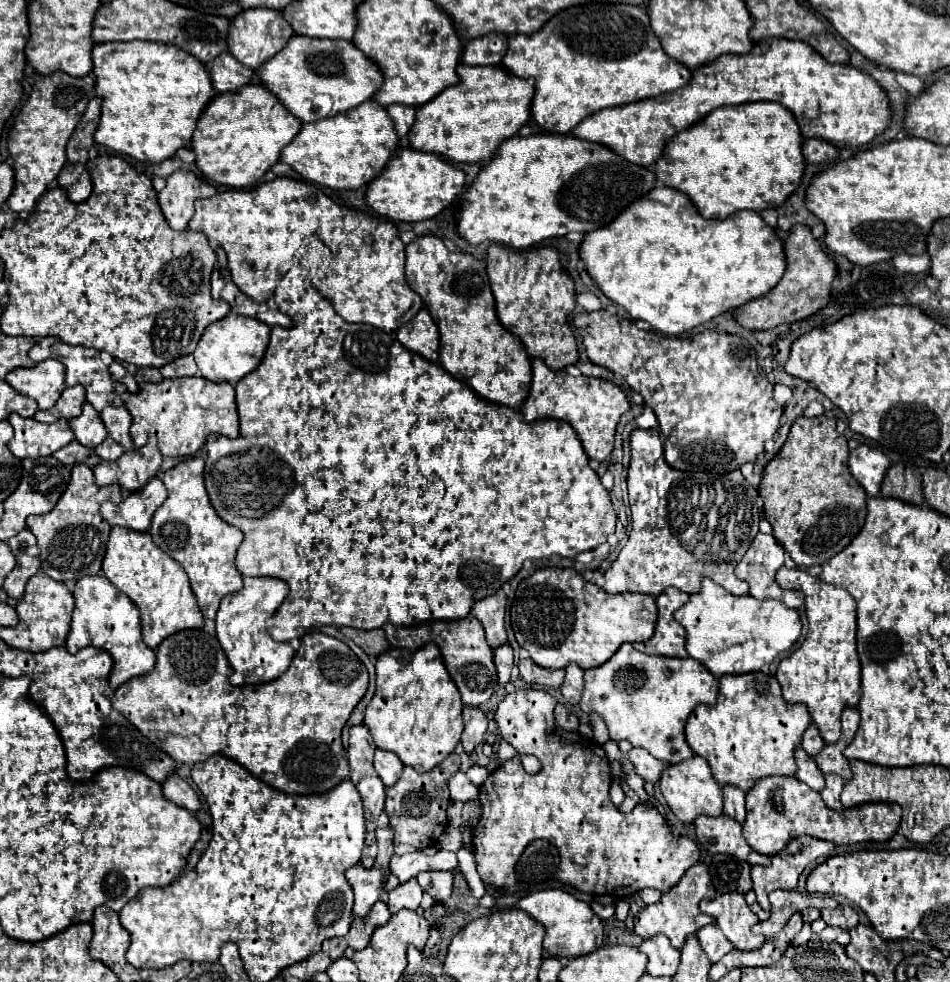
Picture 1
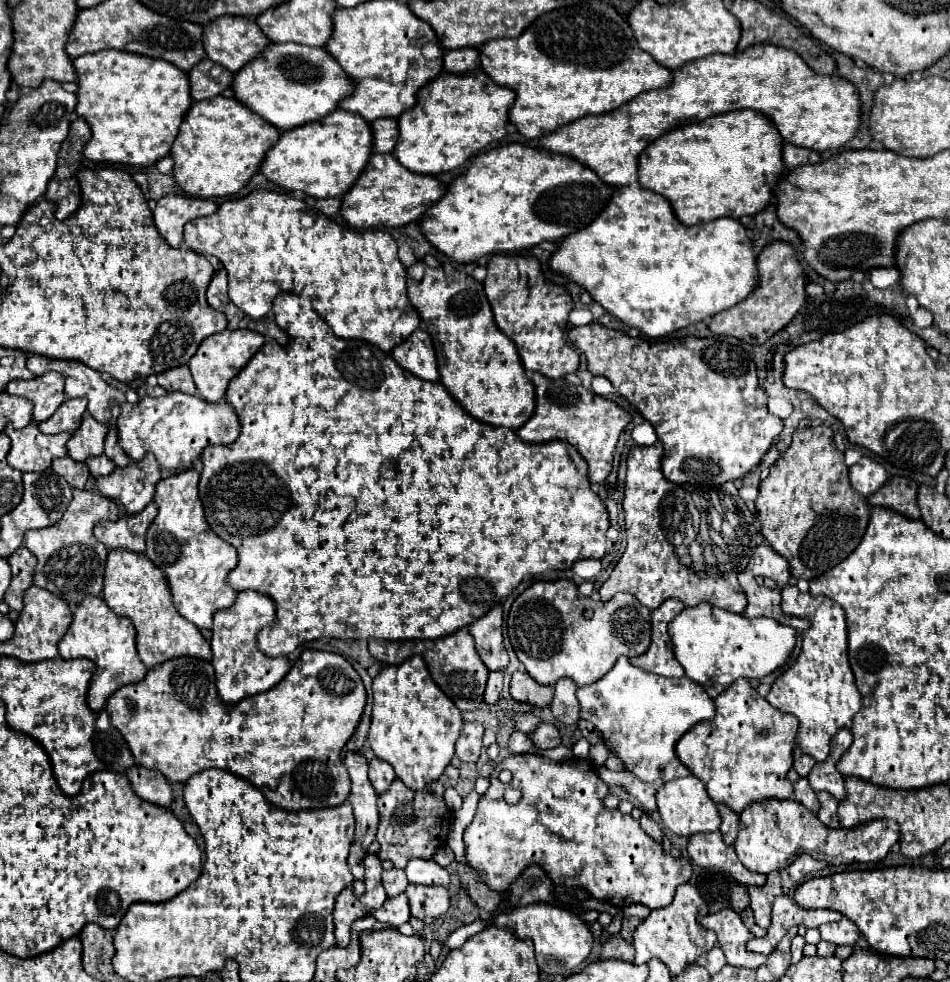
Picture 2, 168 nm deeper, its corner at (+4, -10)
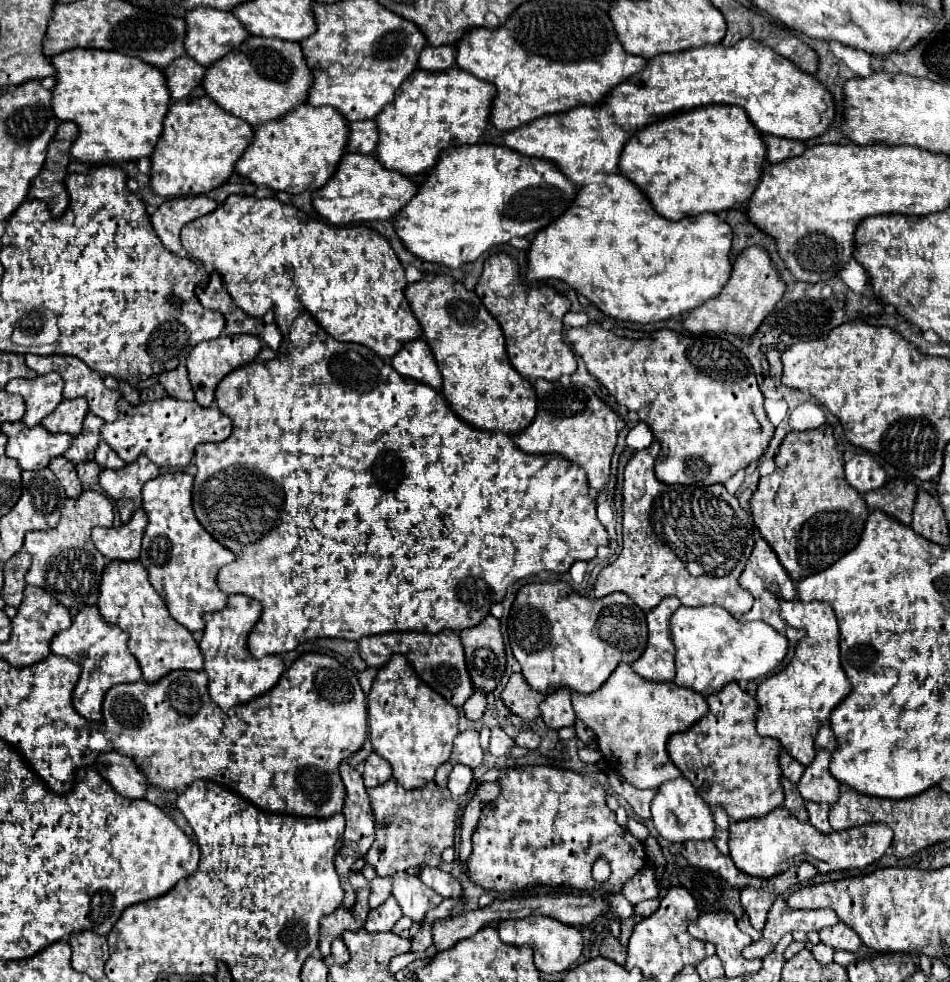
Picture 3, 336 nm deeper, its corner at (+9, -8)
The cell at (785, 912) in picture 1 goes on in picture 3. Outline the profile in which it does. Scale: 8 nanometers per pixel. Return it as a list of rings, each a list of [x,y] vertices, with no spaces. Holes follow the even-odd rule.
[[[779,896],[769,914],[767,914],[767,924],[763,928],[763,938],[759,942],[753,942],[751,946],[747,946],[747,950],[743,950],[743,956],[747,960],[751,958],[759,958],[763,960],[767,954],[771,954],[777,946],[777,942],[787,934],[787,932],[795,932],[795,930],[803,930],[803,932],[813,932],[813,930],[821,930],[827,926],[835,926],[839,922],[837,914],[833,910],[791,910],[785,904],[785,898]]]

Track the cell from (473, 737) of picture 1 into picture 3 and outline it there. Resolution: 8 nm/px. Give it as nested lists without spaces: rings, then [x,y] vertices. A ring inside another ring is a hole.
[[[465,730],[459,732],[453,742],[453,762],[465,764],[469,768],[477,768],[483,760],[483,750],[479,746],[479,732],[477,730]]]

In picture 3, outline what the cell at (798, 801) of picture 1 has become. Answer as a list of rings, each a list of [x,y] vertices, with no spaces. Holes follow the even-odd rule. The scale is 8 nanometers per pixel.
[[[775,808],[763,818],[731,822],[729,826],[729,854],[735,866],[741,872],[757,878],[773,878],[803,860],[809,860],[823,874],[833,870],[863,870],[871,862],[879,860],[891,842],[893,830],[887,824],[867,824],[843,832],[823,834],[809,822],[801,824],[785,808]]]

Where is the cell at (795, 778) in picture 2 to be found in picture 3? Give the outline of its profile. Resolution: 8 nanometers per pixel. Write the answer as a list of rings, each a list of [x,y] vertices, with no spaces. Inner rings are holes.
[[[787,778],[781,780],[783,790],[785,790],[785,808],[799,820],[799,822],[807,822],[807,810],[805,810],[805,800],[801,798],[801,794],[797,792],[797,786],[793,782],[789,782]]]

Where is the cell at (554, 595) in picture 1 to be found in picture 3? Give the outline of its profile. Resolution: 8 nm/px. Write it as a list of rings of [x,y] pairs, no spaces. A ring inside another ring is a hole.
[[[567,582],[527,584],[517,592],[509,614],[509,642],[513,656],[521,664],[521,672],[529,686],[537,692],[553,688],[569,688],[573,692],[591,694],[603,686],[621,662],[635,662],[647,644],[645,612],[627,598],[623,592],[613,592],[605,598],[583,598]]]

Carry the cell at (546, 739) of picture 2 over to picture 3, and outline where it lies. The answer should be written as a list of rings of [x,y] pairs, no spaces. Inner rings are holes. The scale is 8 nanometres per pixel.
[[[531,730],[521,732],[521,734],[515,738],[515,744],[517,744],[517,746],[521,746],[521,748],[527,748],[527,750],[537,748],[537,746],[539,746],[539,742],[541,742],[541,738],[539,738],[535,732],[531,732]]]

